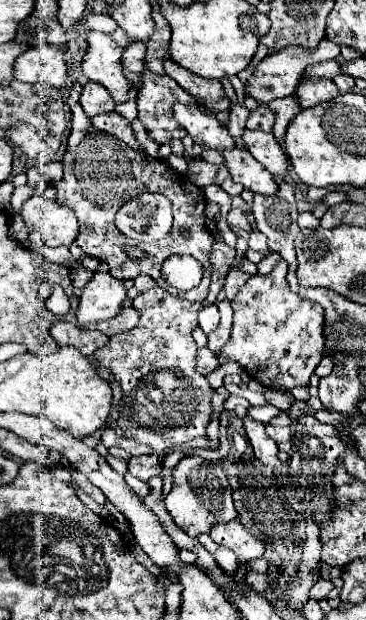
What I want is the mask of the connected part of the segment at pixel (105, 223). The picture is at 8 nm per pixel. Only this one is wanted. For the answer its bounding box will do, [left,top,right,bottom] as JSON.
[56,84,214,302]

